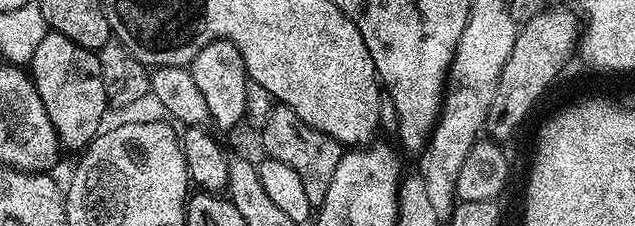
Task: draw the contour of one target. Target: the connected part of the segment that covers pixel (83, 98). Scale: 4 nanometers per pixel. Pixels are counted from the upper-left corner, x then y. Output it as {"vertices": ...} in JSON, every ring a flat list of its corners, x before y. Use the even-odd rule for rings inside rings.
{"vertices":[[47,30,44,41,32,53,28,71,58,134,59,144,65,150,67,147,75,153,81,152,97,135,100,117,108,106,97,54,56,31]]}

